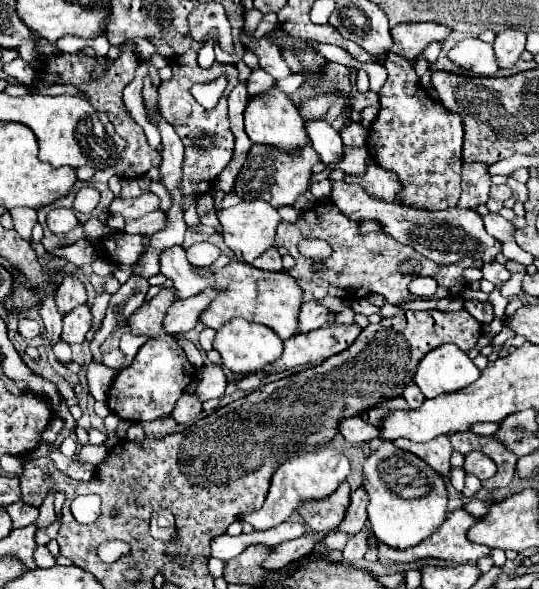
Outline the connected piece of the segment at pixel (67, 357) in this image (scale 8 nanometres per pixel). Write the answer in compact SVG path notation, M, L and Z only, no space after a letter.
M62 339L54 345L53 352L63 363L70 363L72 361L71 347Z

